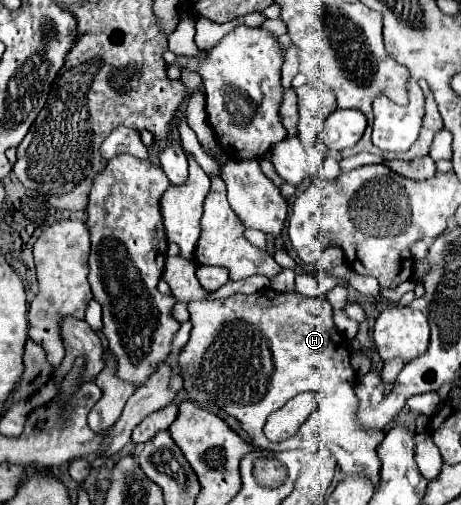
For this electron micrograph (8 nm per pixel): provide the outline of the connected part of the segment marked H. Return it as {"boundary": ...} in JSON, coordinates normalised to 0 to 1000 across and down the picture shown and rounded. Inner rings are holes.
{"boundary":[[[590,570],[560,574],[551,582],[503,582],[482,594],[443,594],[443,598],[412,598],[412,673],[386,705],[390,741],[399,749],[399,772],[408,776],[412,792],[430,804],[473,804],[490,820],[508,824],[525,851],[542,863],[547,879],[573,891],[668,891],[672,879],[711,879],[733,923],[742,935],[777,935],[807,950],[820,962],[824,939],[824,907],[816,899],[816,883],[829,875],[833,855],[811,855],[777,844],[768,836],[768,816],[777,804],[777,788],[768,784],[768,741],[759,729],[759,677],[729,657],[720,638],[716,598],[707,586],[690,590],[655,590],[642,578],[603,578]],[[651,776],[694,776],[694,808],[677,816],[646,851],[642,867],[616,871],[607,879],[590,879],[577,871],[568,844],[577,828],[612,808],[629,788]]]}

